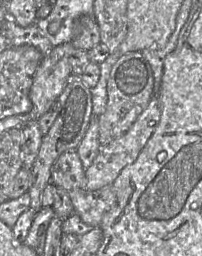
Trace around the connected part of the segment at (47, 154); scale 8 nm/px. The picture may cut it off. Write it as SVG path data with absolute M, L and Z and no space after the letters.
M71 73L66 86L57 99L57 117L47 134L42 137L36 160L31 168L31 184L28 194L31 198L30 209L38 212L43 206L41 198L45 187L51 183L51 169L57 158L64 152L76 150L89 127L92 112L91 88L85 85L79 75Z

